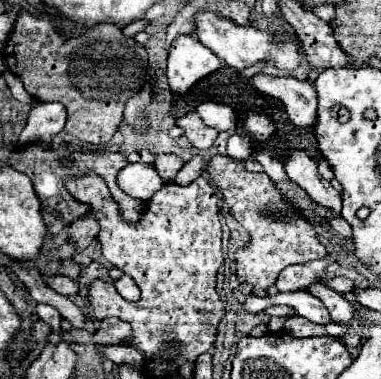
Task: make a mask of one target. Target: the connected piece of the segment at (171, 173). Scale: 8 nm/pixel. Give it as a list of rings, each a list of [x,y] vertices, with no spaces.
[[[170,153],[158,155],[154,167],[156,167],[156,171],[158,171],[158,175],[162,177],[164,183],[172,183],[176,173],[178,173],[178,169],[182,167],[182,159],[178,159],[176,155],[170,155]]]

